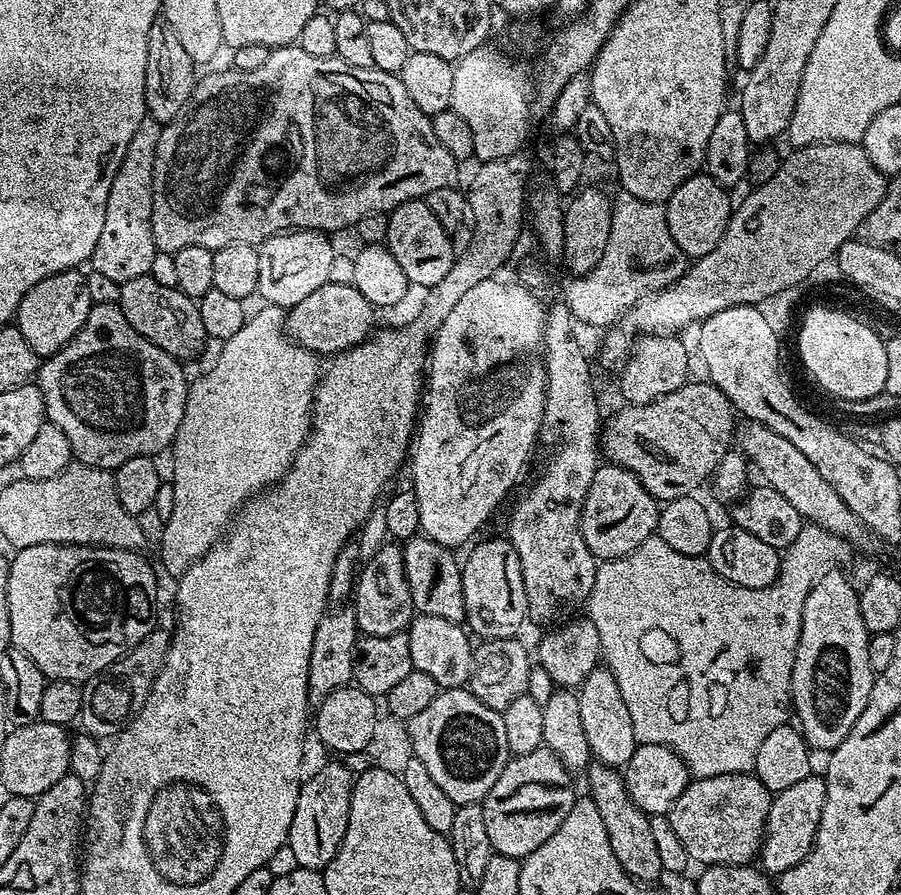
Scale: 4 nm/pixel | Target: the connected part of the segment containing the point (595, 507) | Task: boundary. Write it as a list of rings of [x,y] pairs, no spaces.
[[[601,463],[581,507],[581,534],[597,561],[630,555],[656,531],[661,505],[642,486],[633,472],[617,464]]]

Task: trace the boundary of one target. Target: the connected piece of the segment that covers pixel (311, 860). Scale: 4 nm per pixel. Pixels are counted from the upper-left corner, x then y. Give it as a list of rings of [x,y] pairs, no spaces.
[[[324,764],[300,785],[298,806],[294,806],[294,822],[290,822],[287,847],[294,850],[300,867],[322,870],[332,861],[346,834],[354,772],[344,764]]]

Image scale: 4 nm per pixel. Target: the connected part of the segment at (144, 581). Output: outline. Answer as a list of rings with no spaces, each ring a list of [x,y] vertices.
[[[39,544],[38,546],[26,546],[19,549],[11,557],[8,565],[8,585],[6,586],[6,602],[10,610],[10,638],[11,647],[22,650],[38,670],[48,680],[75,680],[83,682],[92,676],[97,676],[106,666],[110,666],[120,656],[125,656],[146,634],[150,634],[158,627],[156,611],[160,608],[160,588],[156,585],[157,569],[147,564],[140,557],[139,551],[131,548],[105,548],[103,546],[93,546],[91,544]]]

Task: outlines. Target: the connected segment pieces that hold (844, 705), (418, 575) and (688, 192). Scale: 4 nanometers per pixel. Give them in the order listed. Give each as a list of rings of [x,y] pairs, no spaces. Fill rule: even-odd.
[[[823,572],[806,596],[792,671],[791,711],[813,749],[831,750],[847,738],[854,722],[858,722],[858,714],[866,710],[874,683],[868,649],[870,634],[866,622],[862,622],[860,593],[857,585],[840,572]]]
[[[417,534],[403,541],[406,582],[410,586],[413,609],[421,616],[446,618],[446,622],[464,624],[466,621],[466,598],[462,598],[462,564],[451,548],[434,542],[428,536]]]
[[[697,174],[682,182],[682,186],[678,186],[678,190],[674,190],[672,197],[666,201],[668,229],[685,256],[705,256],[714,250],[714,246],[718,246],[734,211],[733,201],[728,201],[727,195],[729,193],[711,176]]]

